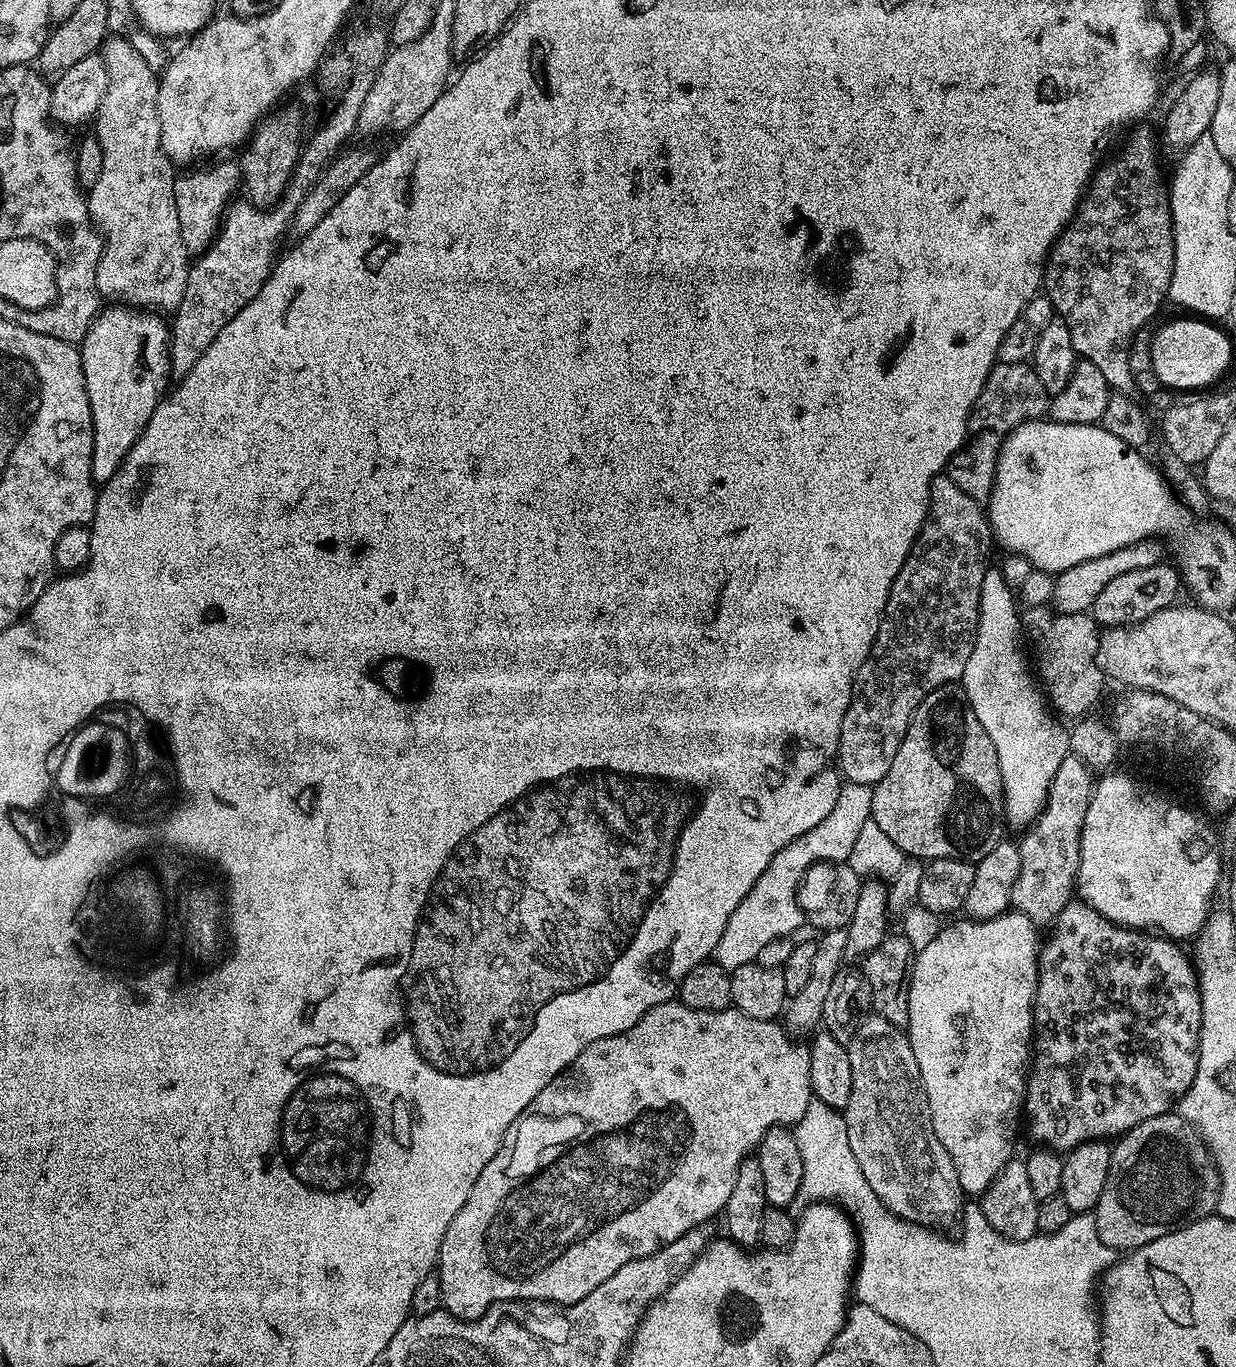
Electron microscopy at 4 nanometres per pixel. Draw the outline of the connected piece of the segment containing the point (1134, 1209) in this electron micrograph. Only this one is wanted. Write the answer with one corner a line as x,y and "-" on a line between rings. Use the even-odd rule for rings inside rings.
1173,1110
1134,1126
1111,1145
1110,1174
1106,1174
1106,1186
1102,1186
1102,1198
1098,1198
1094,1215
1098,1238
1102,1238
1113,1253
1127,1254
1133,1248
1146,1246
1146,1242
1154,1242
1154,1238
1162,1238
1162,1234
1185,1228
1187,1224
1216,1212
1220,1197
1220,1175
1216,1173
1216,1164
1211,1158
1205,1159
1203,1184
1192,1169
1192,1144
1188,1140
1199,1141
1198,1130
1183,1120
1179,1111

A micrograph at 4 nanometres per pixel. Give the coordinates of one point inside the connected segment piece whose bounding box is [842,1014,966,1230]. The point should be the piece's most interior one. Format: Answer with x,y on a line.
889,1122

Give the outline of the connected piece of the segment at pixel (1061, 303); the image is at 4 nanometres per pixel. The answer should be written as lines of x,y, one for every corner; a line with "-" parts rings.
1136,126
1131,129
1132,137
1124,144
1124,149
1117,154
1113,160
1105,159
1103,163
1096,169
1096,173
1092,176
1092,182
1088,185
1088,191
1084,193
1080,207
1077,208
1072,221
1068,223
1062,235
1058,237
1056,243
1053,244
1051,252
1048,253
1048,263
1044,266
1044,282
1043,291
1051,302
1055,315
1063,320
1066,327
1069,328
1070,340
1080,360
1089,360
1094,362
1094,366
1098,366
1098,370
1102,370
1102,378
1106,378
1109,388
1113,393
1135,397
1136,382
1138,376
1131,372
1130,362
1128,361
1128,353
1132,340
1132,335
1155,314
1160,308
1160,303
1165,303
1168,295
1168,287
1172,281
1172,271
1174,270
1174,230
1172,229
1172,208
1168,205
1168,192
1166,186
1160,182
1160,156
1156,153
1156,144
1158,148
1158,140
1152,137
1152,132
1148,126

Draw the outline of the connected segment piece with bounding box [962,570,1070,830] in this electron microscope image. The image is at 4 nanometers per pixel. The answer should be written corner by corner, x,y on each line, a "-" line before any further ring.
989,570
982,578
976,641
974,650
970,650
970,658
966,661
962,687
978,722
982,722
982,730
990,734
990,742
994,742
994,750
998,750
998,766
1002,770
1004,787
1005,821
1011,827
1013,824
1014,827
1020,828
1019,830
1024,830
1036,821
1036,815
1044,808
1050,782
1054,782
1054,774
1058,774
1058,766
1062,766
1062,762
1070,755
1070,732
1067,727
1063,728
1059,724
1061,721
1050,711
1045,693
1030,667
1029,657
1028,660
1024,657
1026,633
1021,613
1018,608
1016,612
1015,606
1012,605
1012,596
1014,600
1013,589
1008,587
999,571

